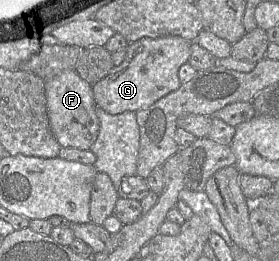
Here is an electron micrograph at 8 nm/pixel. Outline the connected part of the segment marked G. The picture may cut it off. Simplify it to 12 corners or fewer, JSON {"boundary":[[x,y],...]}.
{"boundary":[[192,42],[129,43],[92,86],[96,106],[137,112],[176,91]]}

